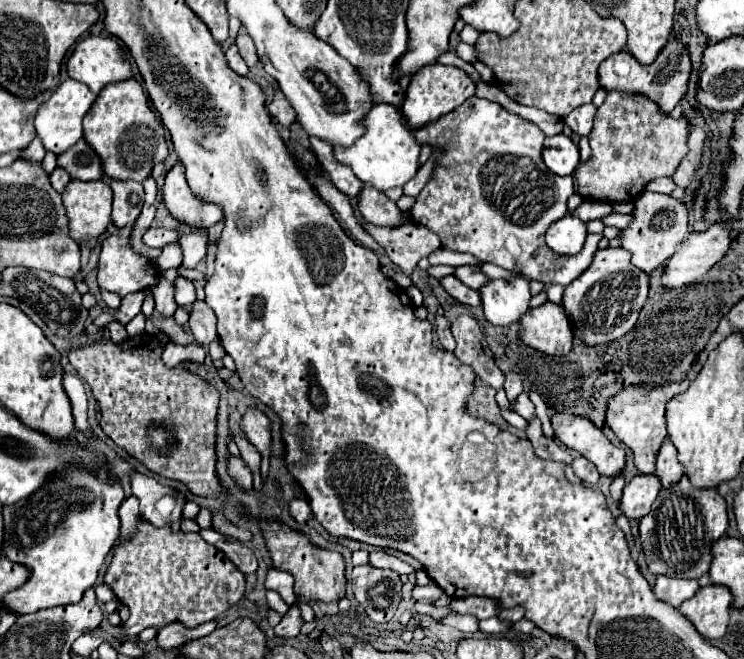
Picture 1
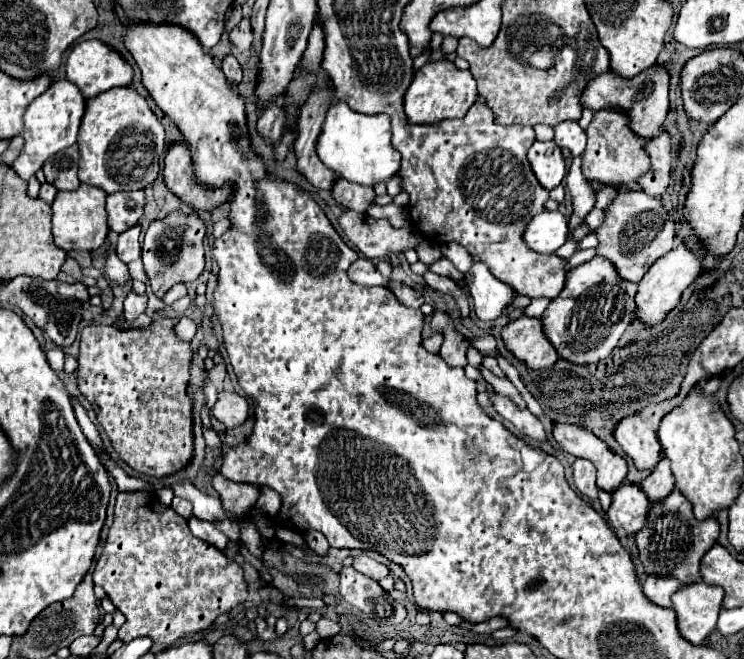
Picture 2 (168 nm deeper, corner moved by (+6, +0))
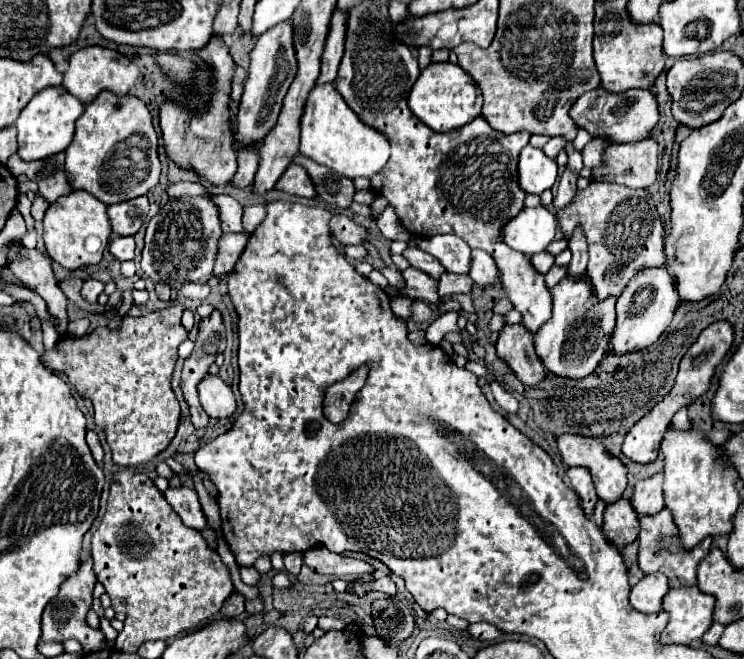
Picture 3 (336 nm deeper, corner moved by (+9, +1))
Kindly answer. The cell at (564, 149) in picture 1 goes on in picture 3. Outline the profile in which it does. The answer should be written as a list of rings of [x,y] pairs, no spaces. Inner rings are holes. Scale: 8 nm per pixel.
[[[530,144],[522,148],[518,160],[518,184],[526,194],[542,194],[552,188],[558,176],[558,166],[552,158],[546,158],[542,150],[532,148]]]

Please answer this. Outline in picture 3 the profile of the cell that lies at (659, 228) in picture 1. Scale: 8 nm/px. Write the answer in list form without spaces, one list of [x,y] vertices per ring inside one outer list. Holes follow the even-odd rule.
[[[590,182],[588,188],[574,194],[568,206],[556,212],[556,218],[566,240],[572,238],[576,226],[584,230],[590,256],[586,278],[590,280],[598,302],[608,296],[618,296],[626,282],[630,282],[630,278],[634,278],[640,270],[662,266],[666,260],[662,256],[664,228],[648,190],[634,190],[610,182]]]

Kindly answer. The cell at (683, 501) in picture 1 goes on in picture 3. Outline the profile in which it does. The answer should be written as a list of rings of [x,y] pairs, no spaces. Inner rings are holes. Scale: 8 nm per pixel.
[[[660,510],[654,516],[642,516],[640,518],[640,550],[638,550],[638,566],[644,574],[654,574],[654,572],[662,572],[668,576],[670,588],[684,588],[684,586],[694,586],[696,584],[696,568],[700,564],[700,560],[710,552],[710,544],[712,538],[704,538],[704,542],[700,542],[694,550],[690,550],[690,554],[686,554],[686,550],[680,550],[678,546],[678,530],[674,526],[674,520],[670,518],[670,510]]]

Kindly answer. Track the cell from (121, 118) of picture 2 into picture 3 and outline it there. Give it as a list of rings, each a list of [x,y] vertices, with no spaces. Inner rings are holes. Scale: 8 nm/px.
[[[100,94],[90,106],[86,106],[84,114],[76,122],[74,142],[66,150],[66,176],[74,190],[86,190],[96,196],[106,206],[132,200],[148,194],[158,184],[160,178],[160,160],[158,160],[158,136],[152,126],[152,116],[148,106],[134,98],[118,98],[114,94]]]

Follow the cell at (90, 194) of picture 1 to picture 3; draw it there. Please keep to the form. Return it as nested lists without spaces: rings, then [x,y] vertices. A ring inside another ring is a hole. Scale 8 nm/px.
[[[74,190],[62,196],[58,202],[50,204],[44,216],[44,246],[54,262],[68,270],[78,270],[82,266],[98,264],[102,252],[108,248],[112,236],[110,218],[106,214],[106,204],[98,202],[90,192]]]

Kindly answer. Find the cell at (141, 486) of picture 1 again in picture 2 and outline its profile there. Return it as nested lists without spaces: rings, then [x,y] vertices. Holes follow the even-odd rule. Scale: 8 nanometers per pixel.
[[[49,349],[47,351],[47,359],[53,371],[63,371],[63,363],[65,363],[65,355],[61,349]]]

